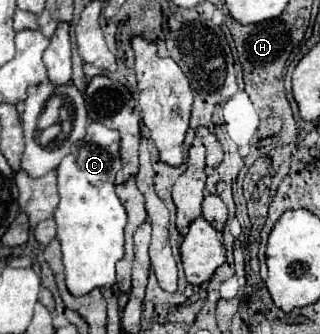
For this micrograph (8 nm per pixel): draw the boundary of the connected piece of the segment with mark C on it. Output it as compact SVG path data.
M91 122L87 126L85 138L81 142L75 142L71 146L71 152L57 166L57 186L59 186L61 202L55 208L55 222L57 222L57 236L61 240L65 280L67 280L67 288L73 296L83 296L83 294L91 292L93 288L113 286L115 284L115 264L125 256L123 228L127 224L127 212L115 194L115 182L113 182L115 172L121 168L119 146L121 146L119 132L107 128L99 122Z

